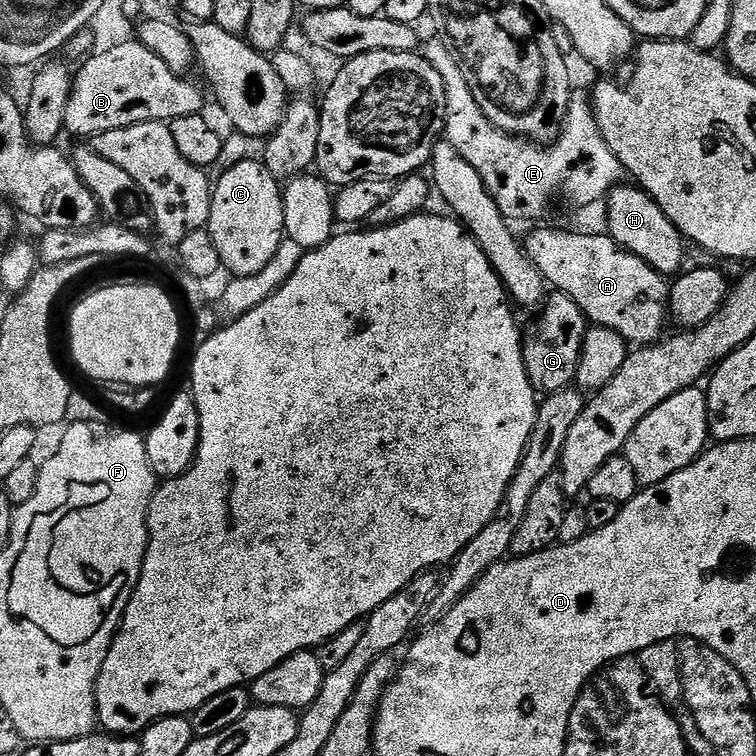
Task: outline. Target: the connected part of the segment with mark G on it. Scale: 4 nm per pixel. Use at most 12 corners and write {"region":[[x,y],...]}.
{"region":[[547,297],[540,333],[524,344],[534,391],[575,385],[590,325],[578,302]]}

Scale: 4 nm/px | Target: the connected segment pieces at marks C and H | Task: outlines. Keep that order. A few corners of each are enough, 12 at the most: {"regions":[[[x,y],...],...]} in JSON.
{"regions":[[[256,158],[214,182],[206,231],[225,273],[258,274],[284,234],[281,181]],[[643,188],[608,193],[606,232],[666,278],[684,235]]]}

